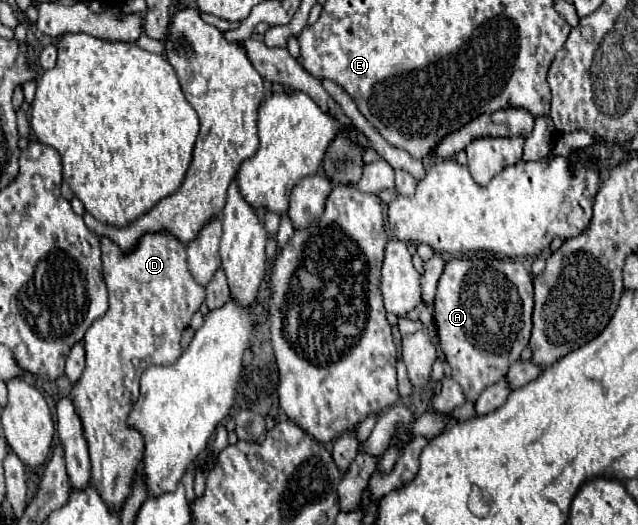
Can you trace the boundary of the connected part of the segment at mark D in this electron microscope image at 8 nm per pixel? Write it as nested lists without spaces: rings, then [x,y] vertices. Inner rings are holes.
[[[167,231],[145,233],[135,249],[127,253],[121,251],[119,245],[109,237],[101,237],[101,253],[103,279],[109,293],[109,309],[103,317],[93,321],[83,337],[87,365],[81,379],[75,383],[71,397],[85,425],[85,439],[89,441],[91,455],[91,477],[93,481],[97,481],[97,489],[101,489],[101,497],[105,497],[105,501],[117,501],[117,505],[123,505],[145,449],[143,435],[137,429],[129,427],[129,413],[139,397],[139,379],[147,365],[171,365],[173,361],[177,361],[177,357],[181,355],[181,335],[189,325],[193,313],[205,301],[205,287],[199,285],[187,269],[185,243],[181,243]]]

